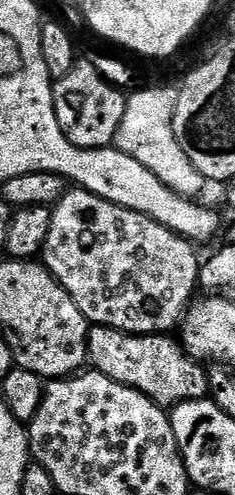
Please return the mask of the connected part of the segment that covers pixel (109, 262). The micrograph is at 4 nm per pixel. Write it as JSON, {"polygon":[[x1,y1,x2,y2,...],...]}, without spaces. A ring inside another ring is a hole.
{"polygon":[[73,186,63,193,56,204,52,205,51,230,47,230,43,263,45,269,61,283,63,290,67,290,67,294,71,294,75,306,79,306,79,310,85,315,90,325,102,324,120,332,130,332,136,336,156,336,158,334,172,333,182,323,183,317,189,311,190,303,194,299,195,293,193,291,198,291,202,261,197,260,197,252,193,248,196,248,194,241,186,240,184,236,180,236,175,230,155,222,155,218,151,218,147,214,139,214,135,210,127,210,115,202,107,202,103,198,91,194,85,188]]}

